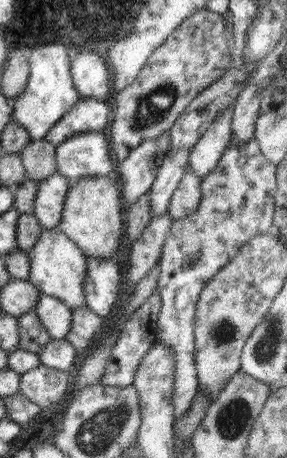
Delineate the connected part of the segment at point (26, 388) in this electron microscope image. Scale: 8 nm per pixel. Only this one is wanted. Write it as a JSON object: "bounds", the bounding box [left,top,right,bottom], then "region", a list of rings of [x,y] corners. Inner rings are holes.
{"bounds":[18,365,69,409],"region":[[[39,365],[20,374],[18,392],[41,409],[62,403],[69,390],[69,378],[65,371]]]}

